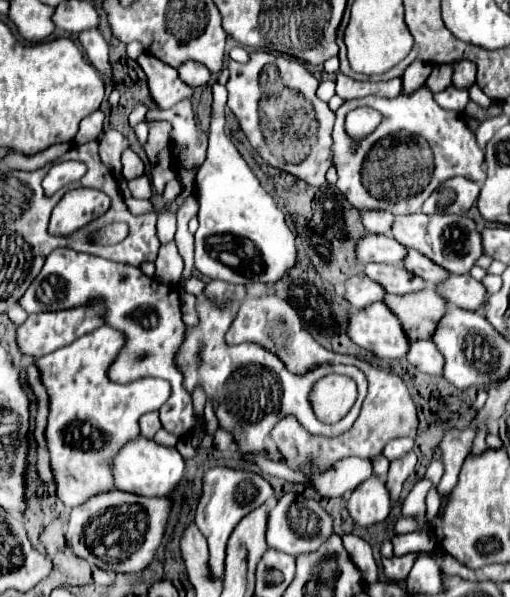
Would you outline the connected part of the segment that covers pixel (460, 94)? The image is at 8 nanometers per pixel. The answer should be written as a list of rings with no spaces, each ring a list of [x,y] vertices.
[[[454,85],[446,87],[440,93],[434,93],[434,101],[442,107],[442,109],[450,109],[456,113],[462,113],[462,109],[468,103],[468,91],[466,89],[456,89]]]

